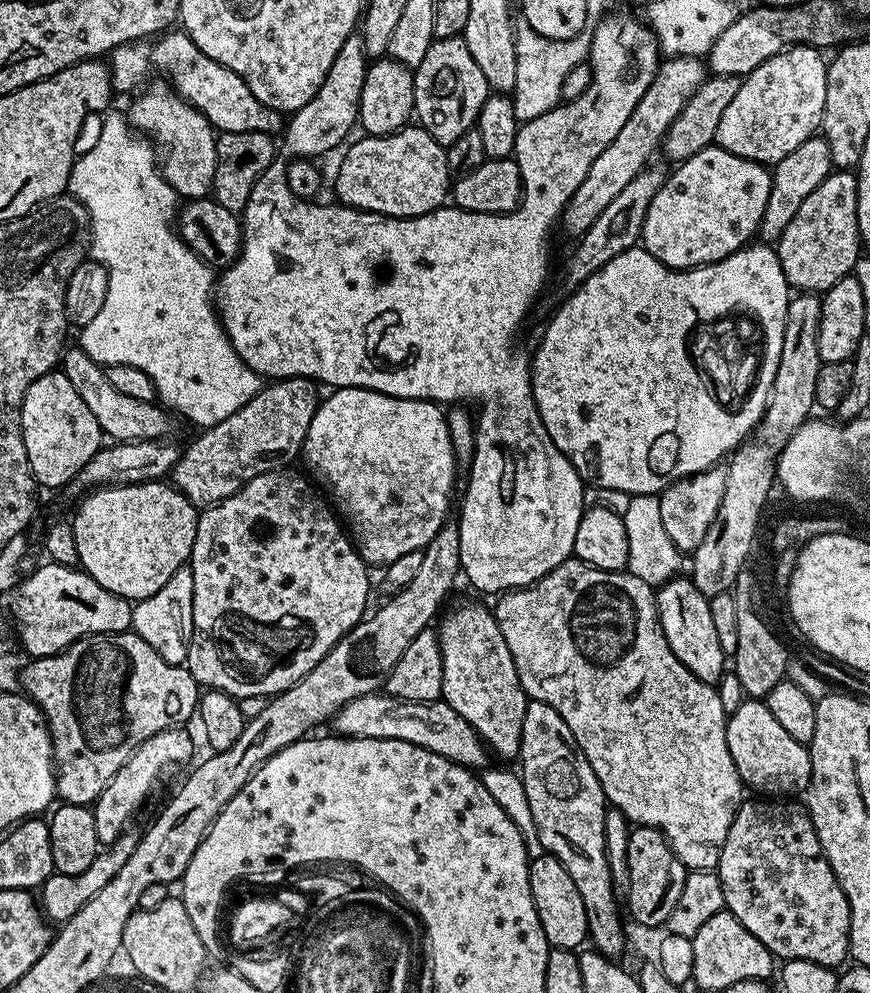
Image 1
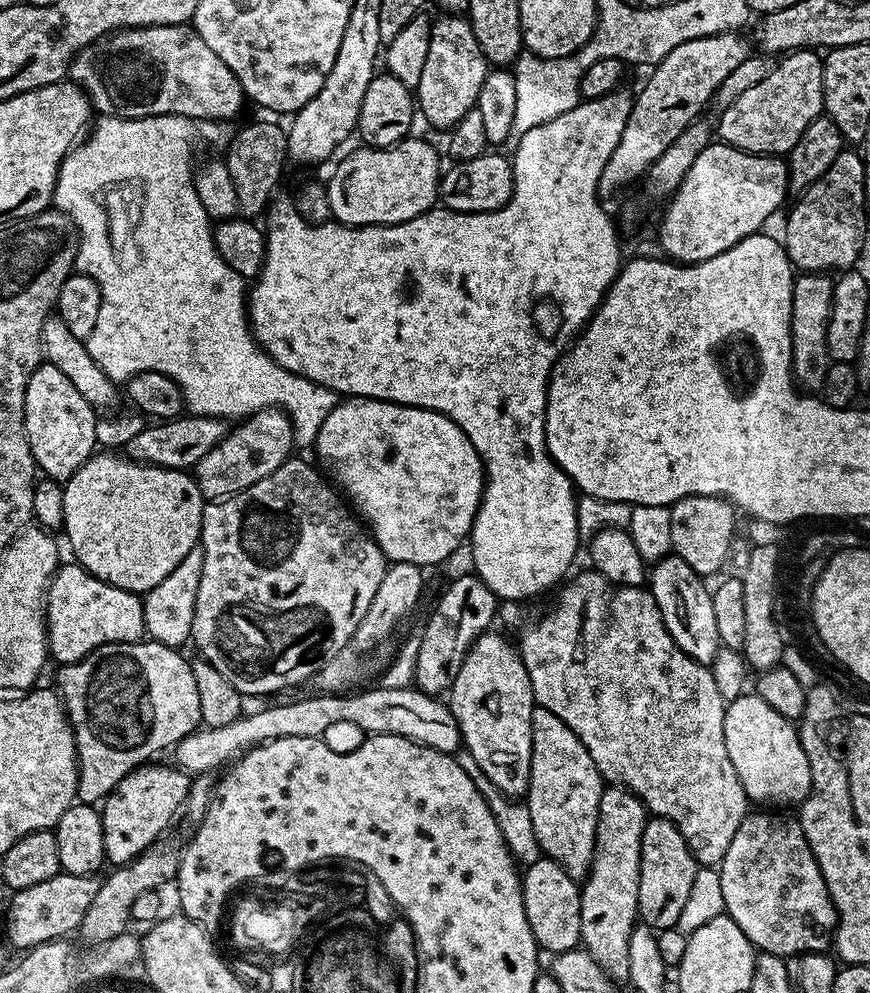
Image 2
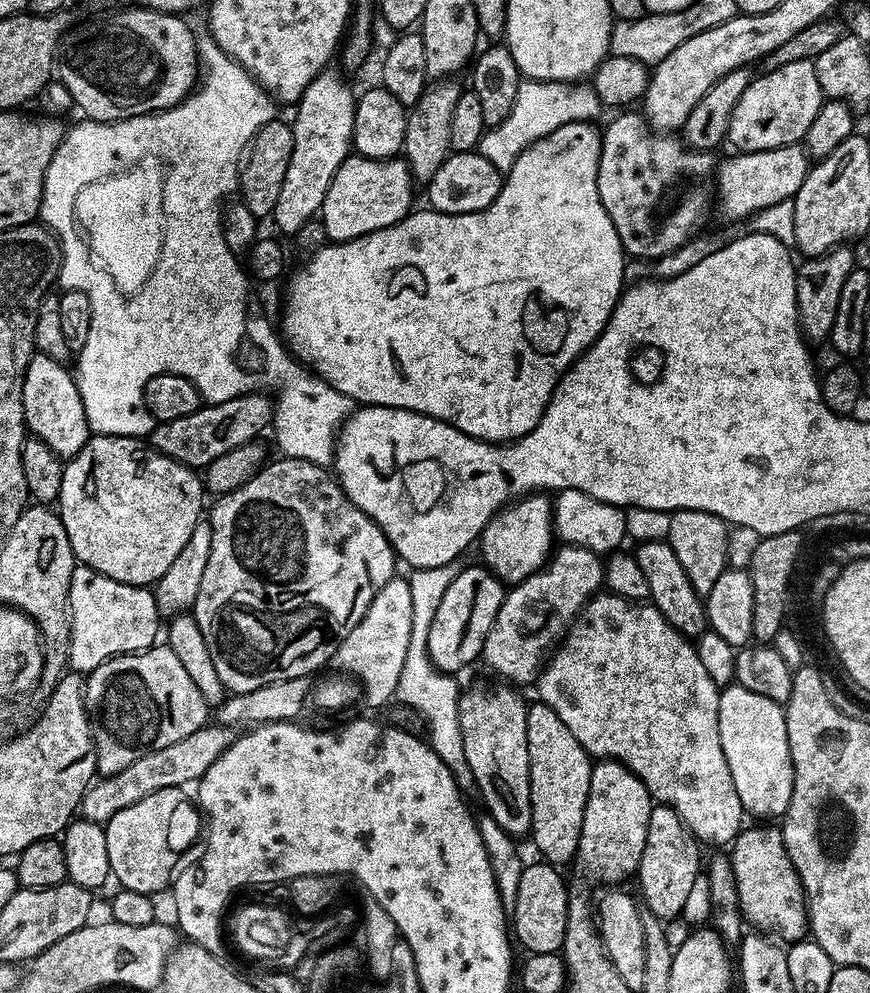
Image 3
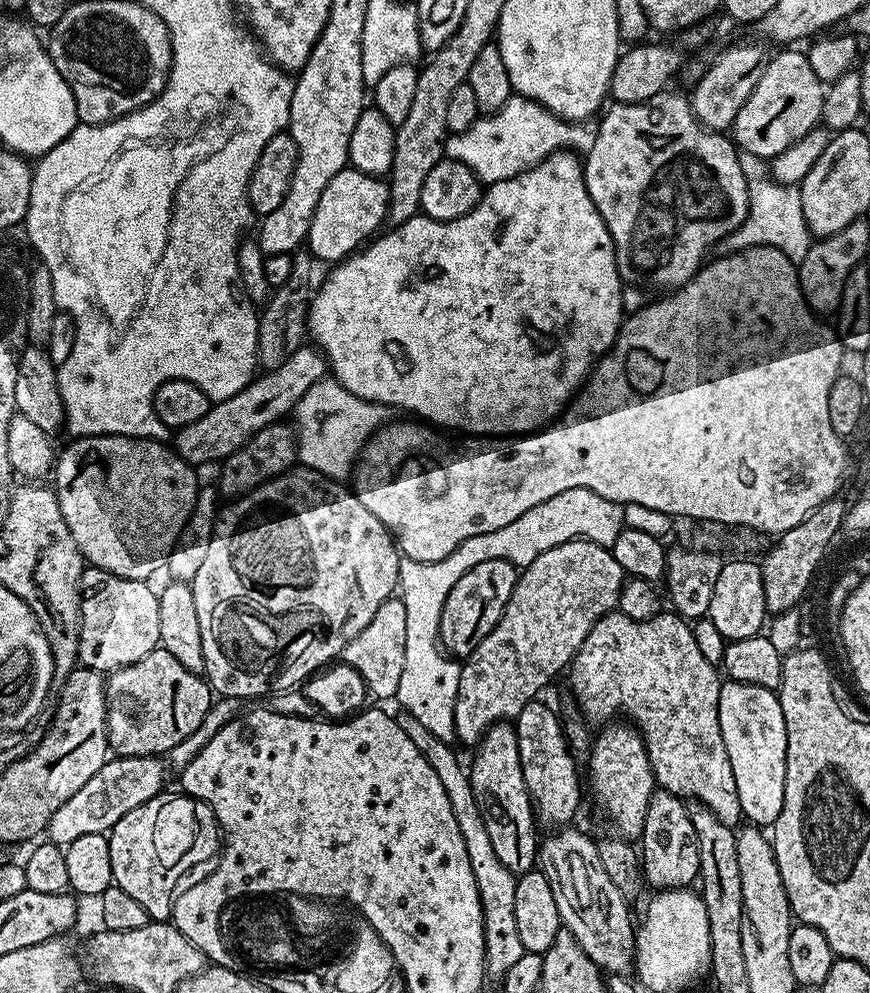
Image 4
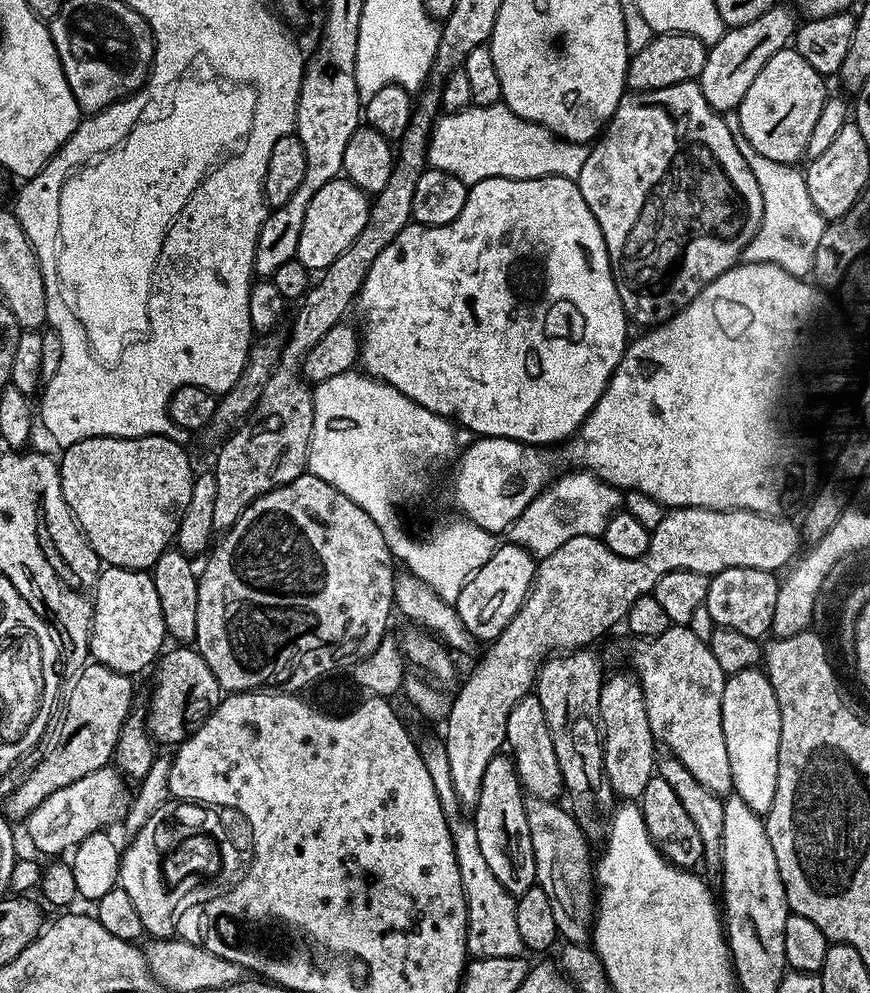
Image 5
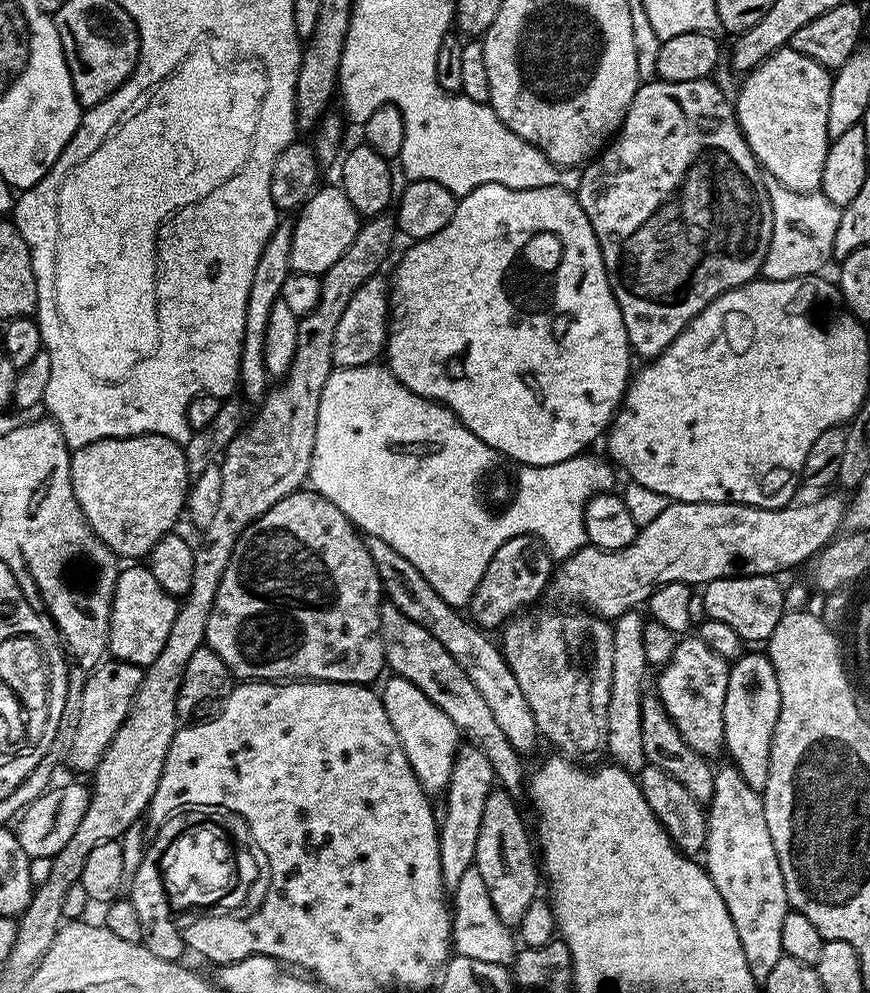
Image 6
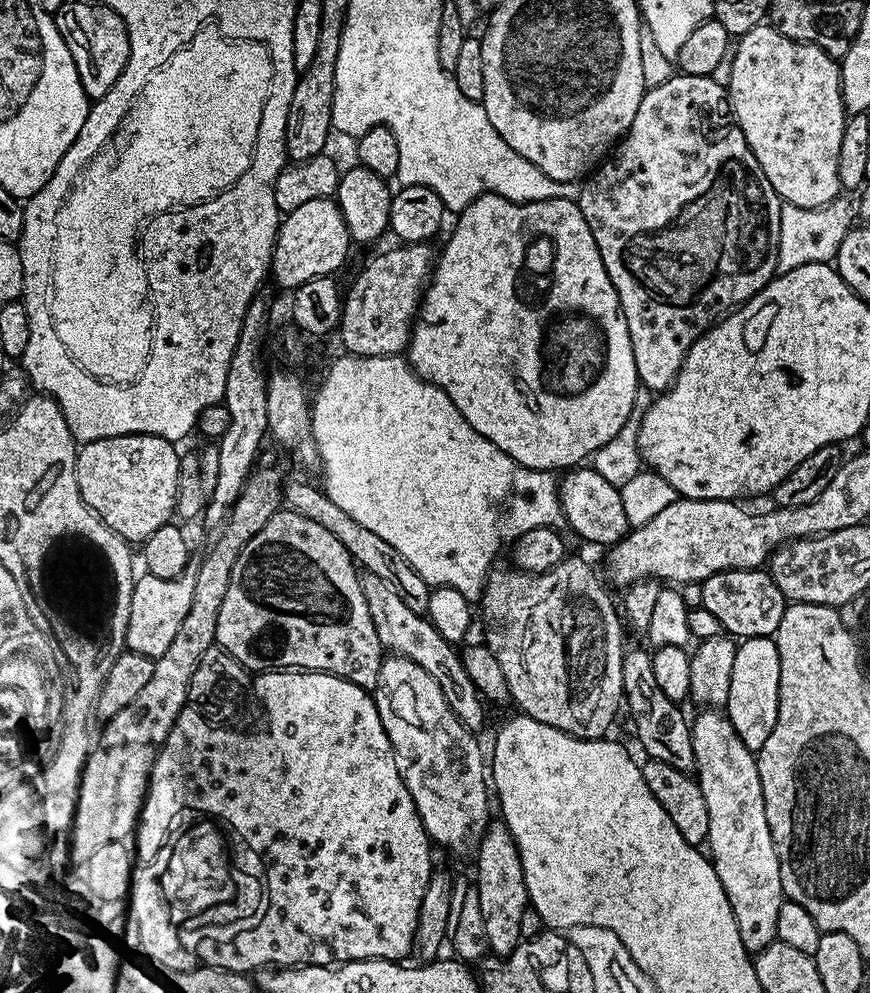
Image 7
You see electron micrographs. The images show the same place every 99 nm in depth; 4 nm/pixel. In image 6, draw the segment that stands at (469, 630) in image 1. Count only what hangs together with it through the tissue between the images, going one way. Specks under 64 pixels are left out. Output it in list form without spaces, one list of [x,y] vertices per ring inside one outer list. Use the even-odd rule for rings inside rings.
[[[494,790],[488,795],[486,810],[482,810],[482,830],[478,830],[474,865],[486,882],[498,918],[509,926],[519,926],[522,914],[526,914],[526,906],[537,900],[539,892],[536,891],[542,888],[542,872],[534,855],[534,844],[528,841],[530,828],[524,825],[516,808],[519,808],[517,801],[503,790]]]

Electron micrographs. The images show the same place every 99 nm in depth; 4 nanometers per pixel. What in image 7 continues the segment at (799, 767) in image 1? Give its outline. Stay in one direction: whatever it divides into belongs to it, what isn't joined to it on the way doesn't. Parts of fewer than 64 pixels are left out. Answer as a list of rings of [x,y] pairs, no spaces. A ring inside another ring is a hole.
[[[750,636],[741,639],[734,654],[734,671],[730,674],[730,694],[726,705],[728,721],[738,730],[738,738],[754,754],[766,746],[774,722],[778,722],[778,690],[780,689],[780,659],[775,639],[770,636]]]

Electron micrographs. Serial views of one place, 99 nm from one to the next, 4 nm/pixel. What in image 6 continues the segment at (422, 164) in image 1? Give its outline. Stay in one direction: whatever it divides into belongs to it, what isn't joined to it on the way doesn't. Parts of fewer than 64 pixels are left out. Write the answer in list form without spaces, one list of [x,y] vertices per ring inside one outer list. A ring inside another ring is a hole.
[[[317,187],[312,197],[299,209],[300,217],[292,224],[292,245],[290,246],[290,262],[294,272],[315,272],[322,274],[338,258],[342,258],[342,250],[354,242],[354,234],[358,234],[362,223],[361,217],[350,206],[350,198],[346,198],[343,187]]]

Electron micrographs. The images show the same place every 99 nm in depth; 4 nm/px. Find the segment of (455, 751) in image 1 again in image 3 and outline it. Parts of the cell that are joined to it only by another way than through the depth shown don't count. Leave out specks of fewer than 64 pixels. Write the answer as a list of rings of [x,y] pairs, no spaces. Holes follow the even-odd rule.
[[[212,722],[182,738],[182,742],[174,742],[174,746],[162,746],[162,750],[146,753],[138,758],[138,762],[130,762],[126,770],[118,770],[118,774],[105,776],[89,784],[80,800],[79,815],[104,826],[110,818],[114,818],[114,814],[124,812],[126,806],[134,806],[134,802],[146,798],[146,794],[154,794],[154,790],[179,788],[199,781],[206,770],[235,742],[237,735],[235,727]]]

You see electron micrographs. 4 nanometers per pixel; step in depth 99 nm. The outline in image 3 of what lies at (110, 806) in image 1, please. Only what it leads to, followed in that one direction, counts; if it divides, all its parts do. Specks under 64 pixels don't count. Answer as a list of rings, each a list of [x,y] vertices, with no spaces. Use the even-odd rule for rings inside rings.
[[[183,787],[154,790],[154,794],[146,794],[146,798],[134,802],[134,806],[126,806],[124,812],[114,814],[114,818],[108,820],[110,866],[117,885],[156,894],[160,887],[167,889],[173,883],[175,864],[180,860],[180,848],[175,844],[176,832],[182,831],[184,823],[194,816],[188,810],[184,792]]]

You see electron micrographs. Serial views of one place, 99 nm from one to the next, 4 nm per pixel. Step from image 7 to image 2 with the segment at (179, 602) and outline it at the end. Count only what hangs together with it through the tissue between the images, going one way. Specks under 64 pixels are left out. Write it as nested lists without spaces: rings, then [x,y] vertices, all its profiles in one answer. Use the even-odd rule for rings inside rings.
[[[75,562],[61,563],[48,586],[46,597],[48,638],[55,659],[57,656],[61,665],[73,664],[104,644],[135,644],[145,639],[143,604],[143,599],[137,593],[127,592],[118,586],[107,584],[105,580],[91,576],[86,569]]]

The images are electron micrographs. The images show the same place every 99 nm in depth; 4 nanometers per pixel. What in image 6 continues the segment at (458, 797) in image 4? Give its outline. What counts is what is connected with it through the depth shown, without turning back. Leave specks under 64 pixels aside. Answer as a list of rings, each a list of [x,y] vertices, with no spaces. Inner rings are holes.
[[[475,866],[464,871],[458,886],[452,890],[452,913],[452,948],[455,955],[505,966],[515,959],[515,937],[513,933],[511,936],[509,925],[498,918],[486,882]]]

